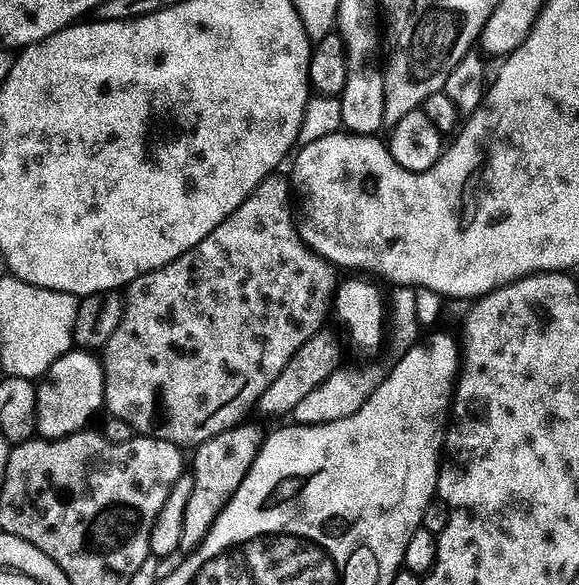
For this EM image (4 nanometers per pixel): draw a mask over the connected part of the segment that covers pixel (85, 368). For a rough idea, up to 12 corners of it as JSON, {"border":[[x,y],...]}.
{"border":[[83,347],[36,386],[47,440],[80,432],[103,405],[102,360]]}

